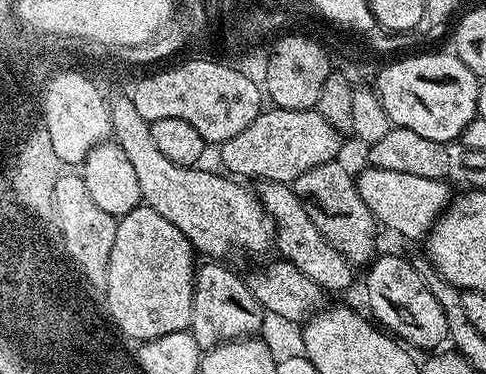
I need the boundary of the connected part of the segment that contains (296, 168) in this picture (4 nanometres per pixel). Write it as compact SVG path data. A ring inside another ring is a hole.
M270 106L262 110L243 133L220 144L219 151L224 170L230 176L291 185L299 173L307 173L307 169L315 169L315 165L334 162L340 156L337 154L341 151L341 139L342 132L327 125L316 109L296 111Z

